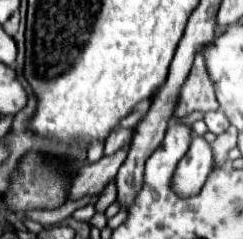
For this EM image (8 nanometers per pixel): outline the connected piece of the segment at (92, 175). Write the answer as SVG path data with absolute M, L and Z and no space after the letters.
M128 146L112 156L102 156L94 164L82 166L78 176L72 180L64 202L70 202L70 200L74 202L84 196L98 196L102 192L102 188L106 186L106 182L116 176L118 168L122 166L122 160L126 158L126 152L128 152Z

